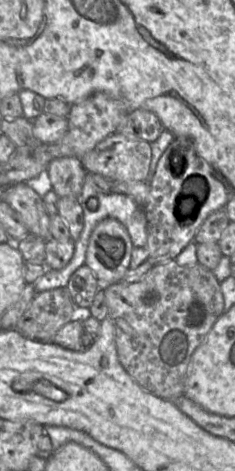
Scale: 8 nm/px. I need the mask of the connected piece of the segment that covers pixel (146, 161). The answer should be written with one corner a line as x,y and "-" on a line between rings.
113,133
80,161
88,173
120,181
146,181
151,157
150,142

